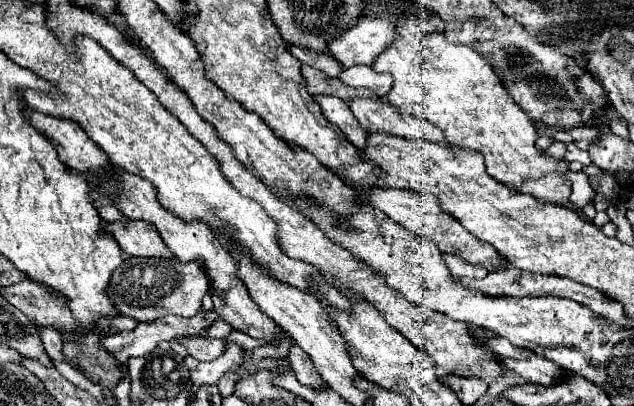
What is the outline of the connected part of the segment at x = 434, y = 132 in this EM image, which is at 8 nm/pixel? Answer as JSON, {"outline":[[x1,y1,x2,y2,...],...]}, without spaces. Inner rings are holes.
{"outline":[[353,98,349,102,349,108,353,110,363,130,367,132,373,130,373,132,395,134,401,138,421,138,429,142,441,142,443,146,447,144,441,130,437,130,437,126,425,120,413,118,409,114,399,114,399,110,387,102]]}

